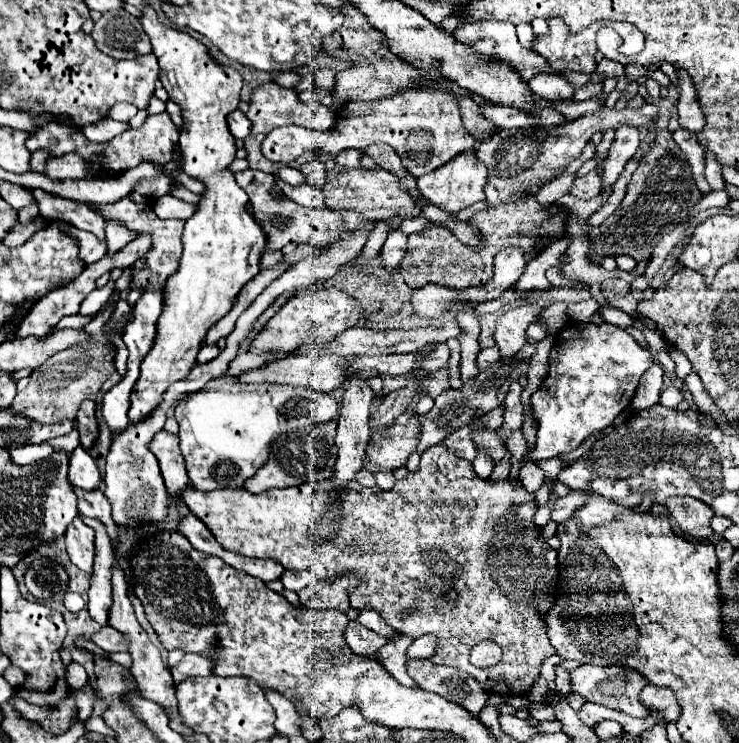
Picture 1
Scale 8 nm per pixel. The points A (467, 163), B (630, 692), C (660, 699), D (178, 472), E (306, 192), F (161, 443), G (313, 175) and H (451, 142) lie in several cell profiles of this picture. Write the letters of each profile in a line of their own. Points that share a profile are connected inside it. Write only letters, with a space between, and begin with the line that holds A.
A
B
C
D F
E
G
H

